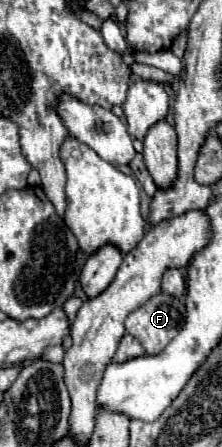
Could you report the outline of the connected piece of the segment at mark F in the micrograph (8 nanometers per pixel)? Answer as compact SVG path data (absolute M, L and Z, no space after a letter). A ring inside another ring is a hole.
M159 292L143 306L133 310L127 320L127 332L141 342L147 354L161 352L185 326L185 306L181 300Z

